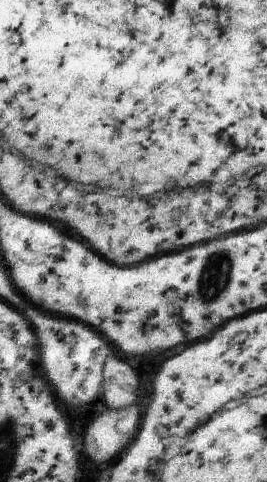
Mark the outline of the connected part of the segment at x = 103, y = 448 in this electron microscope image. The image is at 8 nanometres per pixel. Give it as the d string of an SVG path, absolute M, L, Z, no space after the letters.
M135 406L123 410L107 410L95 416L85 430L83 442L87 456L95 464L113 460L137 436L139 420L141 420L141 412L137 408L137 416L135 416Z

